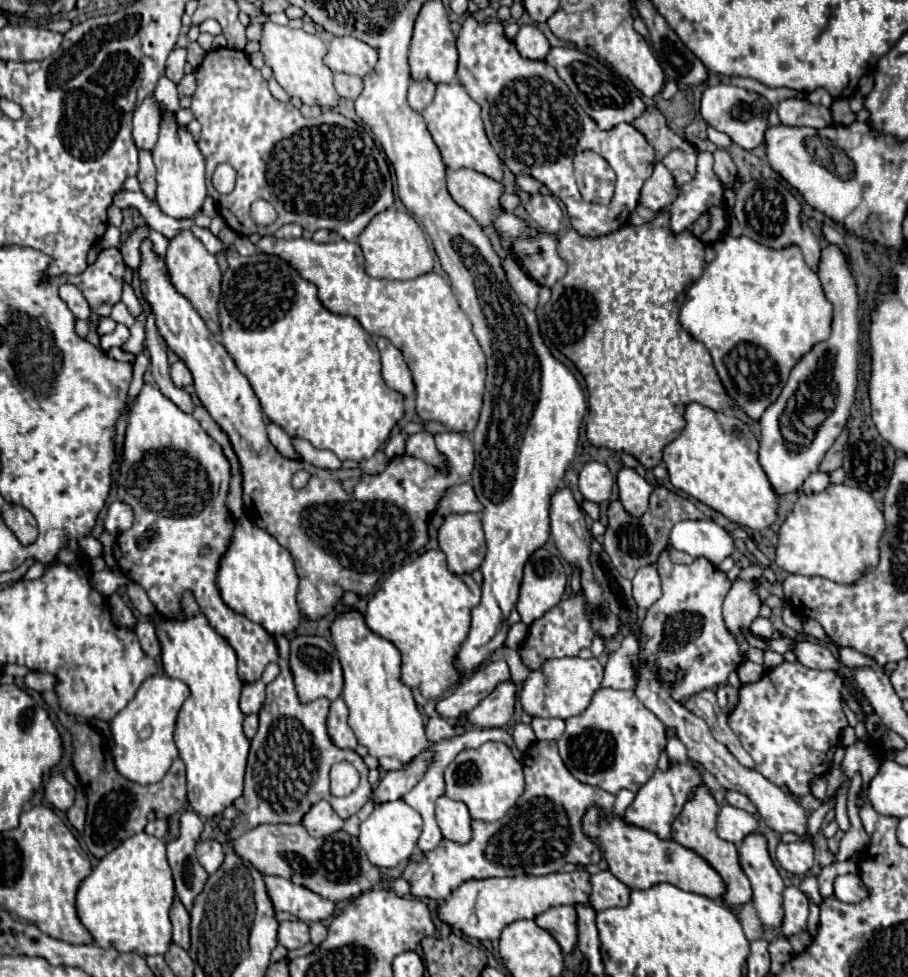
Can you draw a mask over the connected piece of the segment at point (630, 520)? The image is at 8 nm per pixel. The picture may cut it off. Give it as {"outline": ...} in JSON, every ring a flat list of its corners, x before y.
{"outline":[[656,486,652,496,650,496,650,506,640,518,628,514,624,510,624,506,620,504,620,500,614,500,608,504,606,518,608,518,608,524,606,524,602,546,608,552,614,568,624,578,632,580,638,568,648,566,648,564,656,564,658,556,668,548,668,534,676,522,680,522,680,520,704,520,706,516,688,498,668,490,664,486]]}

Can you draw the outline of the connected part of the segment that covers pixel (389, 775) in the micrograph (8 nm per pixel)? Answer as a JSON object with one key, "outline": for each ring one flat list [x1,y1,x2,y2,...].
{"outline":[[424,750,424,754,418,754,412,762,408,762,408,766,404,766,404,770,386,772,380,778,380,784,374,790,372,800,376,804,382,804,382,802,402,798,408,790,416,786,416,782,420,782,420,778,424,776,424,770,428,768,428,762,432,762,432,750]]}

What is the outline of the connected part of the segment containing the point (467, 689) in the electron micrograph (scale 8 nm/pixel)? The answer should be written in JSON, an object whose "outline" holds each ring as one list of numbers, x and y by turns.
{"outline":[[504,660,490,662,484,670,472,674,472,678,460,684,454,694,442,698,436,704,436,712,444,718,458,718,462,712,470,712,482,698,486,698,496,684,506,682,510,678,508,664]]}

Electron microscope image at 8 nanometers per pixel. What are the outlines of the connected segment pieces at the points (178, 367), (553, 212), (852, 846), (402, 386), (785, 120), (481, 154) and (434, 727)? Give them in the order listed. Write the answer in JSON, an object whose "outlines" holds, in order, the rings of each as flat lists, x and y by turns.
{"outlines":[[[178,360,170,366,170,376,172,376,172,382,178,386,178,388,184,388,184,386,190,386,192,384,192,372,188,370,188,366]],[[540,192,532,194,526,204,526,212,542,232,558,234,562,222,562,210,552,196,542,196]],[[857,773,852,782,850,782,850,788,848,788,848,816,850,816,850,828,848,832,844,834,842,842,840,842,840,850,836,854,836,860,838,862,844,862,848,860,856,850,864,850,870,842,870,836,866,834,862,822,860,822,860,816,858,816,858,804,856,804,856,796,860,792,860,786,862,786,862,778]],[[378,338,376,346,382,354,382,376,386,384,404,396,410,396,414,392,414,382,402,358,402,352,388,338]],[[782,100,778,104,780,122,786,126,810,126,810,128,826,128,832,124,832,112,826,106,812,104,808,100]],[[458,82,438,84,432,104,422,110,422,118,430,130,436,146,442,152,444,164,450,170,470,168,480,174,486,174,492,180,498,180,498,182,502,180,502,176,504,176,502,164,500,164,498,154,492,150,492,146,486,138,484,124,480,118,480,106,468,96,468,92]],[[432,716,426,724,426,736,430,742,440,742,440,740,448,740,452,736,460,736,464,734,464,728,456,728,452,724,448,724,444,718,440,716]]]}

